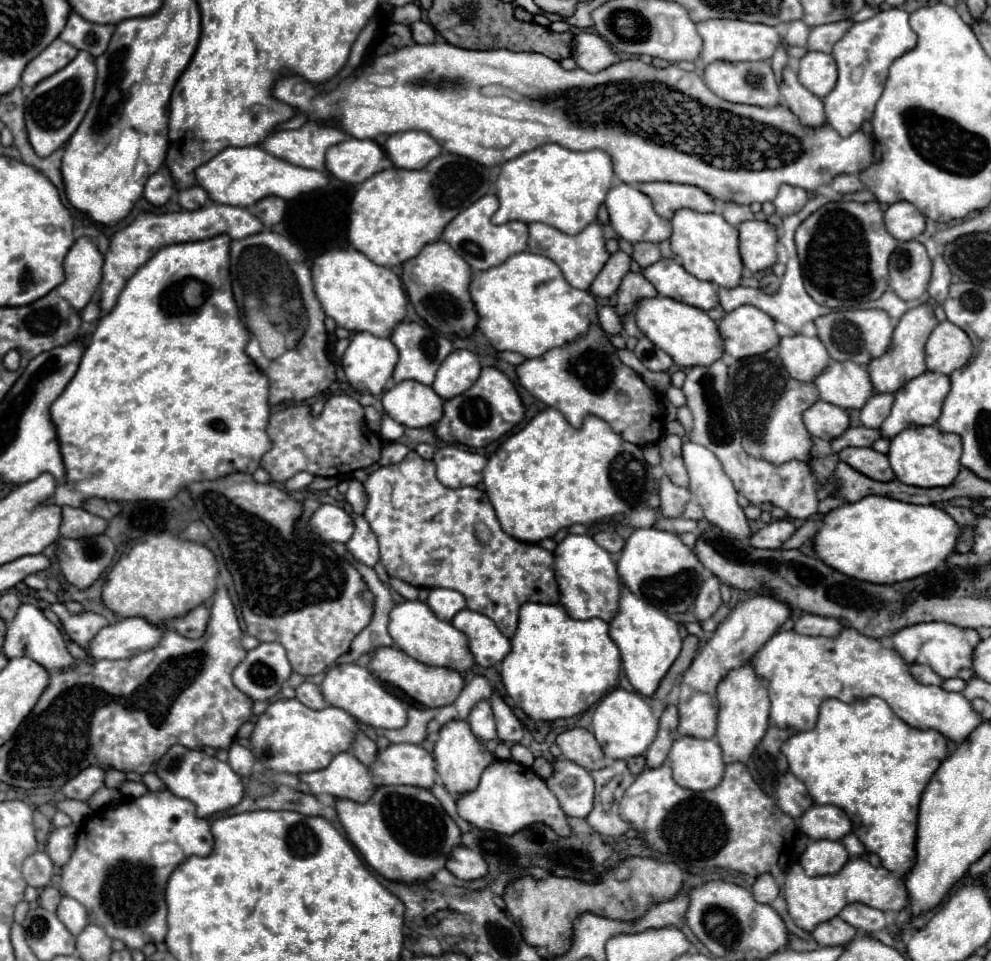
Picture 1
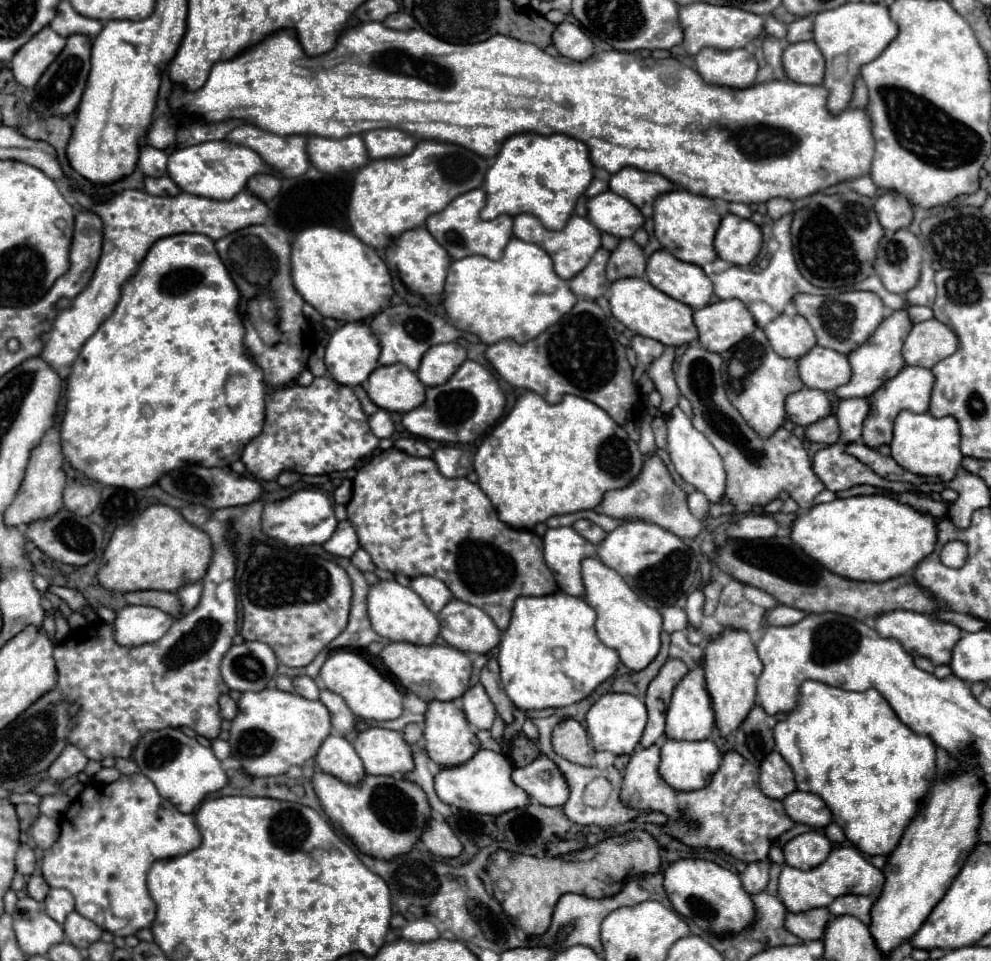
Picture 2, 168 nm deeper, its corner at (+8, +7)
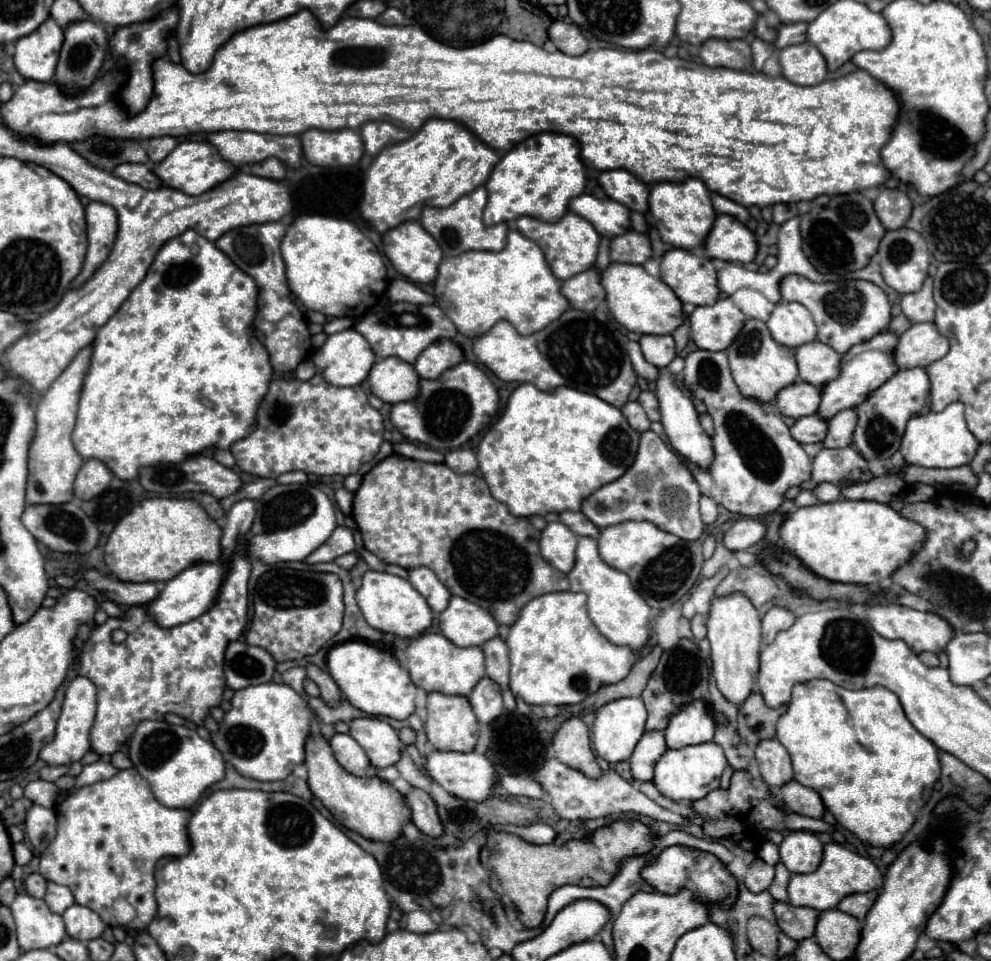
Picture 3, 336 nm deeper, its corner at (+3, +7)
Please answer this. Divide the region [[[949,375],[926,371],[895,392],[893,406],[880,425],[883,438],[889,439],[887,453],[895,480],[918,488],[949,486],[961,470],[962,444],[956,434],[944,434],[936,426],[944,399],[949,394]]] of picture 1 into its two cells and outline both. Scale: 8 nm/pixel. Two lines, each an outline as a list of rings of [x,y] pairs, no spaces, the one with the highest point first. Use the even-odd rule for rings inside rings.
[[[926,371],[895,392],[893,406],[886,420],[880,425],[880,433],[883,438],[893,438],[904,429],[917,428],[920,426],[935,425],[941,415],[941,408],[944,405],[944,399],[949,394],[951,383],[949,375],[941,372]]]
[[[935,425],[904,429],[889,439],[887,453],[895,480],[918,488],[949,486],[961,470],[962,444],[956,434],[944,434]]]

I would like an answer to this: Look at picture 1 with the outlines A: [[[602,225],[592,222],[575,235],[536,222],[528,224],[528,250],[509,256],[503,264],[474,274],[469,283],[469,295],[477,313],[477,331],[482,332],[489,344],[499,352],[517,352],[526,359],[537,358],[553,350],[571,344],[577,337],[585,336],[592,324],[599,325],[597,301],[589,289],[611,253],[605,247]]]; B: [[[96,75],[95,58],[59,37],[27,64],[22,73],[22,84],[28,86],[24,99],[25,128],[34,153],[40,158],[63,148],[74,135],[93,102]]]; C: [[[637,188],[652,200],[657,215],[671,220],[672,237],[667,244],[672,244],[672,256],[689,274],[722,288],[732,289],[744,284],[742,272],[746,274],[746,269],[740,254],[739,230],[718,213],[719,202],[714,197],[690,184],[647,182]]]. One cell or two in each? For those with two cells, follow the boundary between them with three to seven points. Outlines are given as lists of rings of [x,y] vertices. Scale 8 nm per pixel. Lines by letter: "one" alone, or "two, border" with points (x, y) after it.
A: two, border (528, 250), (546, 255), (558, 266), (563, 277), (573, 287), (588, 290)
B: two, border (78, 50), (76, 55), (67, 64), (40, 80), (28, 90)
C: two, border (717, 211), (701, 212), (683, 207), (678, 209), (671, 219)

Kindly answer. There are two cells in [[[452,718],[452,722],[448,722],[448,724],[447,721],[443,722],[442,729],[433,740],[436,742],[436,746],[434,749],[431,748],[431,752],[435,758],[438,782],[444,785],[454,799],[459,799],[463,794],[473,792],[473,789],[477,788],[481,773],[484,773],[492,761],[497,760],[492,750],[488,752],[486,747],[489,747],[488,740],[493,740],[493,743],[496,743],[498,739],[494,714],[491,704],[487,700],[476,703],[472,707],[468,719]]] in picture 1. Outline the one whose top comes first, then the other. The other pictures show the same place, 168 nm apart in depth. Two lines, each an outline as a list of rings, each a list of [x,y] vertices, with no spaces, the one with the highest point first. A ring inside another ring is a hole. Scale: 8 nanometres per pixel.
[[[482,700],[476,703],[465,722],[468,723],[474,736],[483,743],[490,743],[488,740],[498,742],[495,718],[489,701]]]
[[[452,718],[452,722],[448,724],[447,721],[443,722],[442,729],[433,740],[436,746],[434,749],[431,748],[431,752],[435,758],[438,782],[444,785],[454,799],[459,799],[463,794],[473,792],[473,789],[477,788],[481,773],[484,773],[484,770],[497,758],[493,755],[492,750],[489,752],[486,750],[486,747],[489,747],[488,744],[474,736],[465,720]]]

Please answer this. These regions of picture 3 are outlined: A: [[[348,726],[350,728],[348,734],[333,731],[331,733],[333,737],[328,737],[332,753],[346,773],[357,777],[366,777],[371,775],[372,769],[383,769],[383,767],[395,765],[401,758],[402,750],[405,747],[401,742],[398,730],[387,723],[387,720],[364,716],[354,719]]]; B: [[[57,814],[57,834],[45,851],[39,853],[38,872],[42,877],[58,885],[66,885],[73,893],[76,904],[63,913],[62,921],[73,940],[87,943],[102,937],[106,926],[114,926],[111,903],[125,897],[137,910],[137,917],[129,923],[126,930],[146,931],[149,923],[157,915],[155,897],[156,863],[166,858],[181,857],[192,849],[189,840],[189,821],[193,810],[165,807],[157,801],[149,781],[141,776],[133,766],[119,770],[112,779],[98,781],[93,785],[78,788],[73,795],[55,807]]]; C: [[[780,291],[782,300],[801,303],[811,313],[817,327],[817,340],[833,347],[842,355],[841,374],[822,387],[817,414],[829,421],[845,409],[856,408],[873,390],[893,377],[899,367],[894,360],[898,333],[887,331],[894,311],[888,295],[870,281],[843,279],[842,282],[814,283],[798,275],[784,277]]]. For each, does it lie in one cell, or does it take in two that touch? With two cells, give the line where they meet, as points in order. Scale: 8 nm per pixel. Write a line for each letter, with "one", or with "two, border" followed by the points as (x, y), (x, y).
A: two, border (347, 734), (364, 750), (371, 769)
B: two, border (76, 904), (88, 906), (102, 920), (105, 926)
C: two, border (885, 330), (883, 329), (867, 340), (854, 344), (842, 355)

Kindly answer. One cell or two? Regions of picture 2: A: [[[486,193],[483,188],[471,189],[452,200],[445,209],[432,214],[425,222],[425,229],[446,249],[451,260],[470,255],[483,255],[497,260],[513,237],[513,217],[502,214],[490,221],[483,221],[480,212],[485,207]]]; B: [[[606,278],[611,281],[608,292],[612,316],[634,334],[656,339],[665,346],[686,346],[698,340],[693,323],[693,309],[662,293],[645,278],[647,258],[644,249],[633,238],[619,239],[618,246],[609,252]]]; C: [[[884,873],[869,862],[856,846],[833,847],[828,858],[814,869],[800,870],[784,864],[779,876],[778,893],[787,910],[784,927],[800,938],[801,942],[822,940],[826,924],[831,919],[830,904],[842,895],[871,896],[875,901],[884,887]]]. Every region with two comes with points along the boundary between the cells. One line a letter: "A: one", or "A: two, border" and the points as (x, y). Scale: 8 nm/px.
A: one
B: two, border (644, 278), (623, 276), (611, 282)
C: two, border (826, 908), (814, 907), (802, 912), (787, 912)

